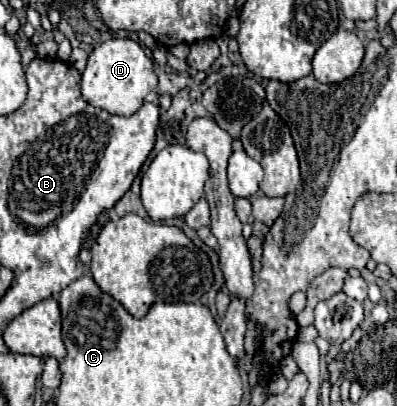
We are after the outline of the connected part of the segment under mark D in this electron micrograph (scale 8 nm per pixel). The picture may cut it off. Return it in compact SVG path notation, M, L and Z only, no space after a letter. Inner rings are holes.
M112 38L102 42L88 56L88 64L82 72L82 98L110 114L132 116L144 102L144 98L156 88L158 78L154 72L154 62L144 54L142 46L130 38Z

